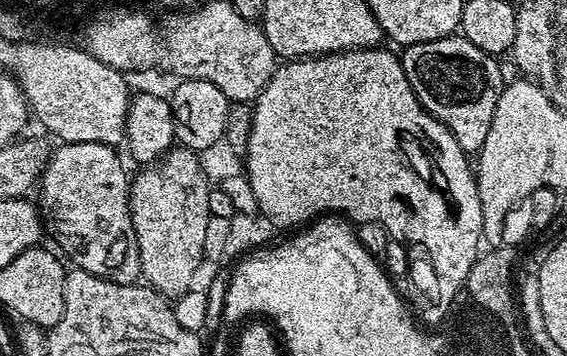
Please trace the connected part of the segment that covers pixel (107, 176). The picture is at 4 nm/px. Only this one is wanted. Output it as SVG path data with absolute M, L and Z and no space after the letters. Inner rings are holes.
M60 142L58 146L56 151L54 148L48 154L47 166L41 178L41 215L49 235L55 238L54 246L64 256L72 255L79 262L76 263L78 270L90 275L102 275L114 283L135 283L141 272L137 233L133 233L131 220L131 186L129 177L120 164L116 148L103 143Z

